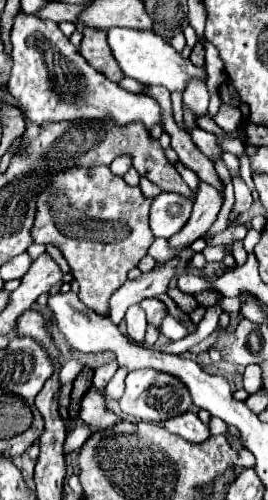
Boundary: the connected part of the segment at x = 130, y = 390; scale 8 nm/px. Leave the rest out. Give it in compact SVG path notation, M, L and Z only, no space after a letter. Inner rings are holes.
M142 368L142 370L134 370L126 376L126 392L120 398L120 408L122 408L122 412L126 412L138 420L160 424L168 418L188 412L190 406L192 406L192 396L190 396L186 384L182 380L174 378L172 374L162 374L154 368Z

